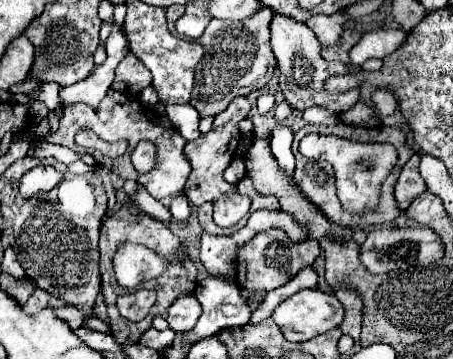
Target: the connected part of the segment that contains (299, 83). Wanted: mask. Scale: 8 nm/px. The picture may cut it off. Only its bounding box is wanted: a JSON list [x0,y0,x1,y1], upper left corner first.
[271,17,359,115]

